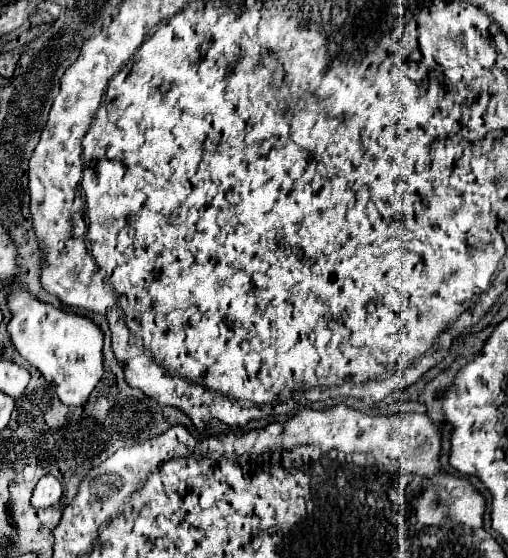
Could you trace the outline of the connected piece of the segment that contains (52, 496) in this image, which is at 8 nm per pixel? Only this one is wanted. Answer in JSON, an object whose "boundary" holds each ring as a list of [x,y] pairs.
{"boundary":[[[44,476],[38,480],[30,502],[34,508],[48,508],[48,506],[54,506],[60,498],[62,498],[60,480],[54,476]]]}

